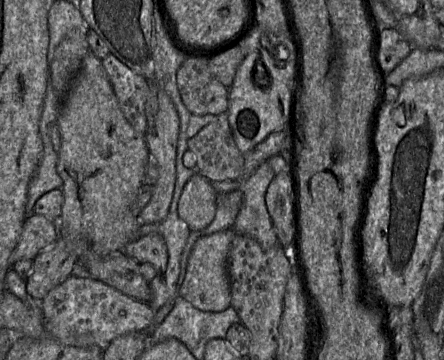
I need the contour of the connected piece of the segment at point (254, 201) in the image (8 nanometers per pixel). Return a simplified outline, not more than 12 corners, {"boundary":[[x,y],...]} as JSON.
{"boundary":[[265,161],[244,181],[211,181],[242,190],[232,228],[264,250],[280,246],[265,203],[275,172]]}

